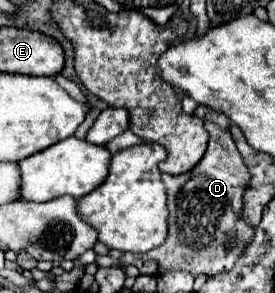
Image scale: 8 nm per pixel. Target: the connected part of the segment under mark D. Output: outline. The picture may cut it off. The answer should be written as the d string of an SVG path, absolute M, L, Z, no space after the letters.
M205 123L209 131L209 147L205 157L191 171L183 175L163 175L163 183L169 193L169 235L167 241L153 251L141 255L123 253L123 261L135 265L143 275L163 275L171 269L189 271L193 277L197 275L217 275L233 269L235 261L243 253L243 245L227 251L223 247L223 235L237 231L239 239L251 243L255 227L251 227L241 211L243 209L243 193L249 187L249 171L243 163L241 153L235 147L229 127L219 127L213 123Z

